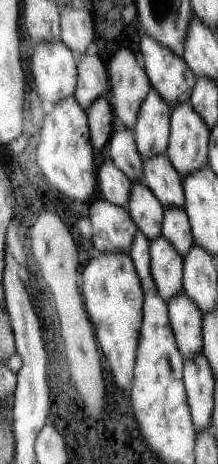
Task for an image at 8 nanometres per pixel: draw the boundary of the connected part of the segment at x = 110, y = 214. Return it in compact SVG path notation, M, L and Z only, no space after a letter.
M97 196L89 203L96 253L128 254L137 233L137 226L127 209Z

